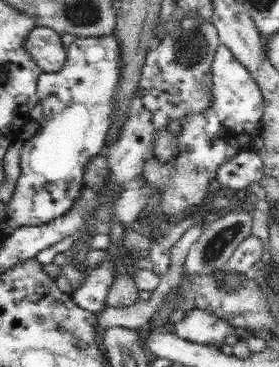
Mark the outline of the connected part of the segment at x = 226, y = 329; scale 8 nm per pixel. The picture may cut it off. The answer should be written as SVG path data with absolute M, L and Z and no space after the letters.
M196 308L185 314L180 323L174 324L174 332L187 341L220 348L227 335L235 335L235 327L205 310Z

